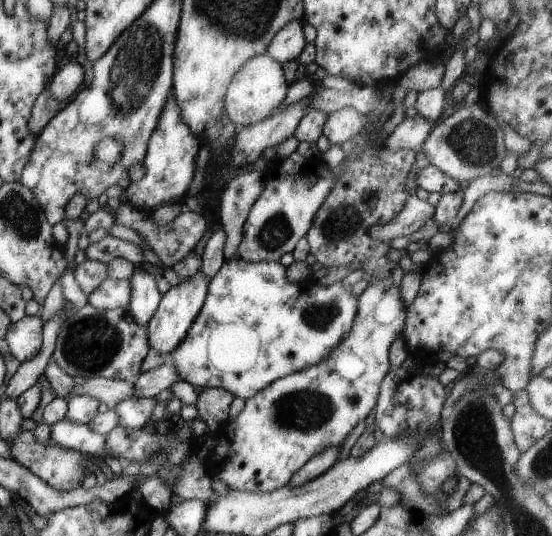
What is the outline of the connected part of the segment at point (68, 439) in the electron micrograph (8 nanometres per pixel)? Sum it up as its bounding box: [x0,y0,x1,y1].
[49,418,105,457]

